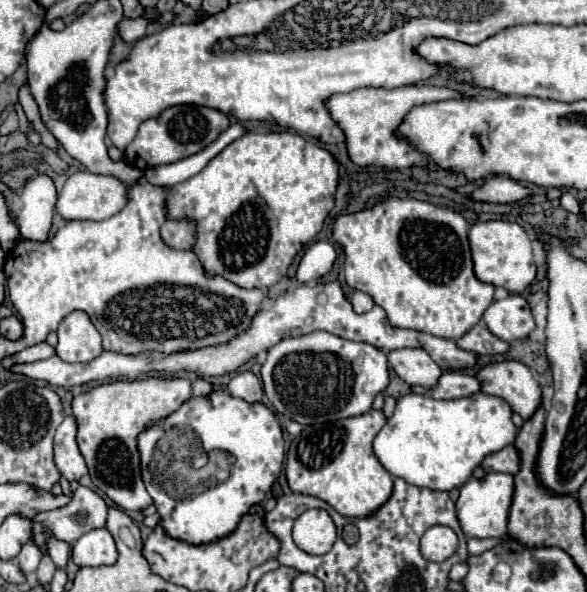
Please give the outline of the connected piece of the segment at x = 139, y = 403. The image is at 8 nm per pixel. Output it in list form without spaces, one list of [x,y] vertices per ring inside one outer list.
[[[145,378],[101,384],[73,398],[73,416],[77,418],[79,426],[77,442],[83,458],[87,460],[89,476],[95,486],[123,510],[145,510],[153,504],[153,498],[149,496],[141,478],[137,436],[151,422],[163,420],[173,414],[191,396],[191,382],[187,378]]]

